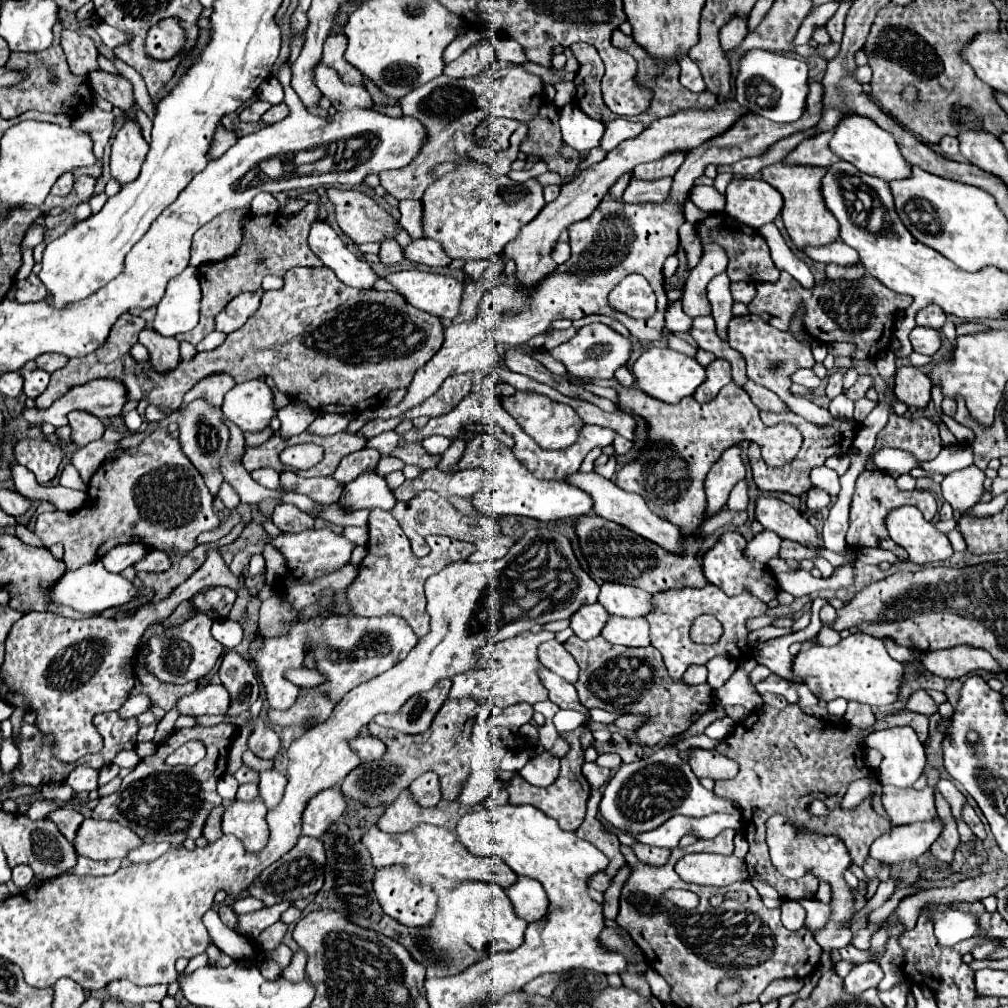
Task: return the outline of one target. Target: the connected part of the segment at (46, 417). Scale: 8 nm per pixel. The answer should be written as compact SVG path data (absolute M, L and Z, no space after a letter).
M95 379L95 381L89 381L85 385L73 387L67 395L57 399L49 409L37 409L37 407L29 409L29 407L25 407L21 411L21 415L31 425L43 427L45 423L51 423L53 427L63 427L63 425L67 425L67 415L71 411L87 411L87 413L91 413L99 419L105 419L105 417L111 417L111 415L119 415L123 403L125 403L125 387L119 381L115 381L115 379Z

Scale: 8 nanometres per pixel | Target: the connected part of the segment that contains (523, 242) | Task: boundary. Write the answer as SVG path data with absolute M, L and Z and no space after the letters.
M725 101L725 103L717 105L715 109L705 109L705 111L703 109L679 111L671 117L653 121L653 125L649 125L639 137L619 143L613 151L609 151L605 155L603 161L587 167L585 171L581 171L577 175L573 175L567 183L561 185L559 197L555 201L547 203L531 223L521 227L521 233L505 247L505 255L517 263L519 283L525 285L525 287L531 287L555 269L557 263L549 257L549 253L551 253L555 241L559 239L561 231L567 229L571 223L589 217L589 213L593 213L593 209L597 209L601 199L607 195L609 187L613 183L617 183L619 177L623 177L625 173L631 173L633 167L639 165L639 163L659 161L661 157L665 157L669 153L689 151L693 147L703 145L707 139L727 131L745 113L747 113L747 109L737 105L737 101Z

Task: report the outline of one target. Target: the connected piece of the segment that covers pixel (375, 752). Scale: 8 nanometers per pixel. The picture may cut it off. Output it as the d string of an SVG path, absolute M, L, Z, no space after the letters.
M357 737L349 745L361 761L379 761L385 755L385 745L377 737Z

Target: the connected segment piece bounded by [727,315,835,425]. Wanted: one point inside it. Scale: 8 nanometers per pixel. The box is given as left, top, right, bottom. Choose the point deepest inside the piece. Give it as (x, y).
(772, 356)

